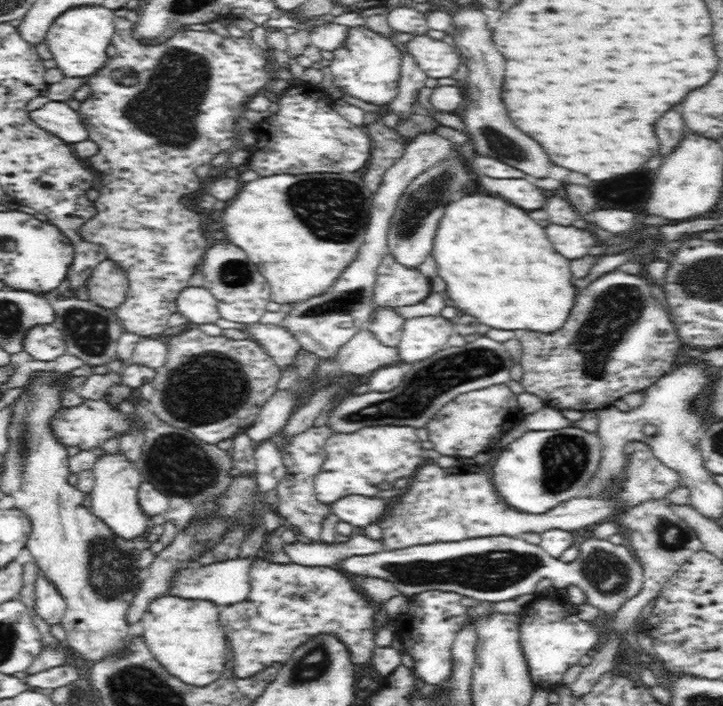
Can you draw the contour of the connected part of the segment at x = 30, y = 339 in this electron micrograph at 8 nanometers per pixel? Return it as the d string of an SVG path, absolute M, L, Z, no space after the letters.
M53 324L35 326L24 338L24 350L44 362L56 360L67 352L64 335Z

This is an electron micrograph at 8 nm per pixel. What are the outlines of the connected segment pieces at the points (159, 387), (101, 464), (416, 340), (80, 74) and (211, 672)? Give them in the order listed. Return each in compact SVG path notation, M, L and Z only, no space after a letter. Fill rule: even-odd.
M194 327L163 339L167 345L167 361L155 370L152 380L154 392L149 397L150 410L158 420L190 431L200 442L216 445L226 438L242 434L257 417L272 395L277 392L277 383L281 380L278 368L271 356L251 338L243 340L228 339L224 336L210 336Z
M119 452L116 454L105 453L97 458L94 464L93 473L95 483L90 495L89 512L96 516L122 541L132 542L136 538L142 538L146 534L151 534L151 517L144 513L140 507L137 492L143 478L135 463Z
M434 315L410 317L404 322L403 331L395 346L396 364L409 368L448 346L448 338L453 334L450 320Z
M82 6L68 10L62 17L56 18L48 31L46 44L56 62L56 70L64 78L88 78L94 76L109 59L106 50L114 35L114 17L116 12L102 6Z
M172 596L154 599L139 618L141 639L168 674L193 688L210 686L220 678L230 656L226 637L218 622L218 606L206 601L189 601Z

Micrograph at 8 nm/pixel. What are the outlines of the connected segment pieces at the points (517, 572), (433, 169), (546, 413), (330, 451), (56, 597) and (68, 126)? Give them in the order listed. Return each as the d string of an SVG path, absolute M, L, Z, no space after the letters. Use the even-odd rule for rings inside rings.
M495 536L350 556L338 564L345 569L342 572L387 580L396 586L400 594L406 596L439 590L491 603L535 595L538 582L549 578L556 590L565 589L569 585L581 588L586 594L585 602L603 612L599 618L610 620L613 612L640 590L643 585L642 567L620 542L586 536L578 542L577 549L579 557L574 562L564 563L548 556L540 545L528 544L518 537Z
M450 146L449 154L436 164L417 174L396 201L395 211L389 220L387 248L403 266L417 268L433 252L433 243L441 224L444 210L452 202L464 196L468 182L472 182L472 170L460 160L460 148Z
M544 405L534 414L526 414L524 420L508 431L507 435L498 442L498 447L504 448L528 430L556 430L570 427L570 421L564 418L556 408Z
M364 426L356 432L338 432L333 431L328 437L325 446L326 458L322 463L320 472L314 477L314 494L317 501L323 505L332 505L338 502L340 498L350 495L360 495L367 497L378 496L382 490L390 490L392 482L396 482L402 476L408 476L416 470L418 462L418 436L414 428L408 426Z
M39 575L35 580L35 612L48 624L60 624L67 604L56 585L46 577Z
M50 101L41 108L28 111L27 115L42 130L57 136L69 146L88 138L79 114L66 102Z

